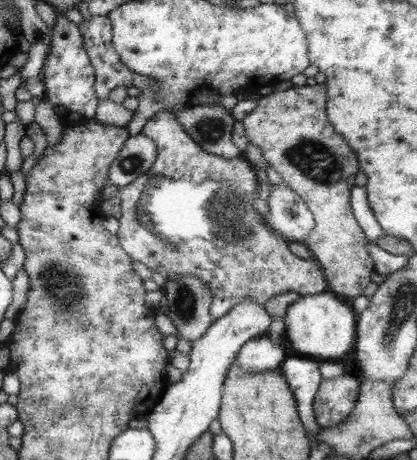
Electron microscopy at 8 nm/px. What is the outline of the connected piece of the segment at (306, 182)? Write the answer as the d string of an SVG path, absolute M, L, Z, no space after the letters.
M317 83L313 87L304 84L302 87L292 86L285 91L272 91L266 96L258 97L255 108L241 119L241 123L248 142L259 147L265 161L312 213L314 226L305 237L304 244L315 256L321 271L324 271L327 290L339 297L345 297L347 301L353 301L358 295L363 295L363 290L367 288L369 277L373 273L373 259L367 253L366 237L351 208L351 189L355 185L353 178L359 171L357 155L329 123L327 101L328 92L324 84Z

